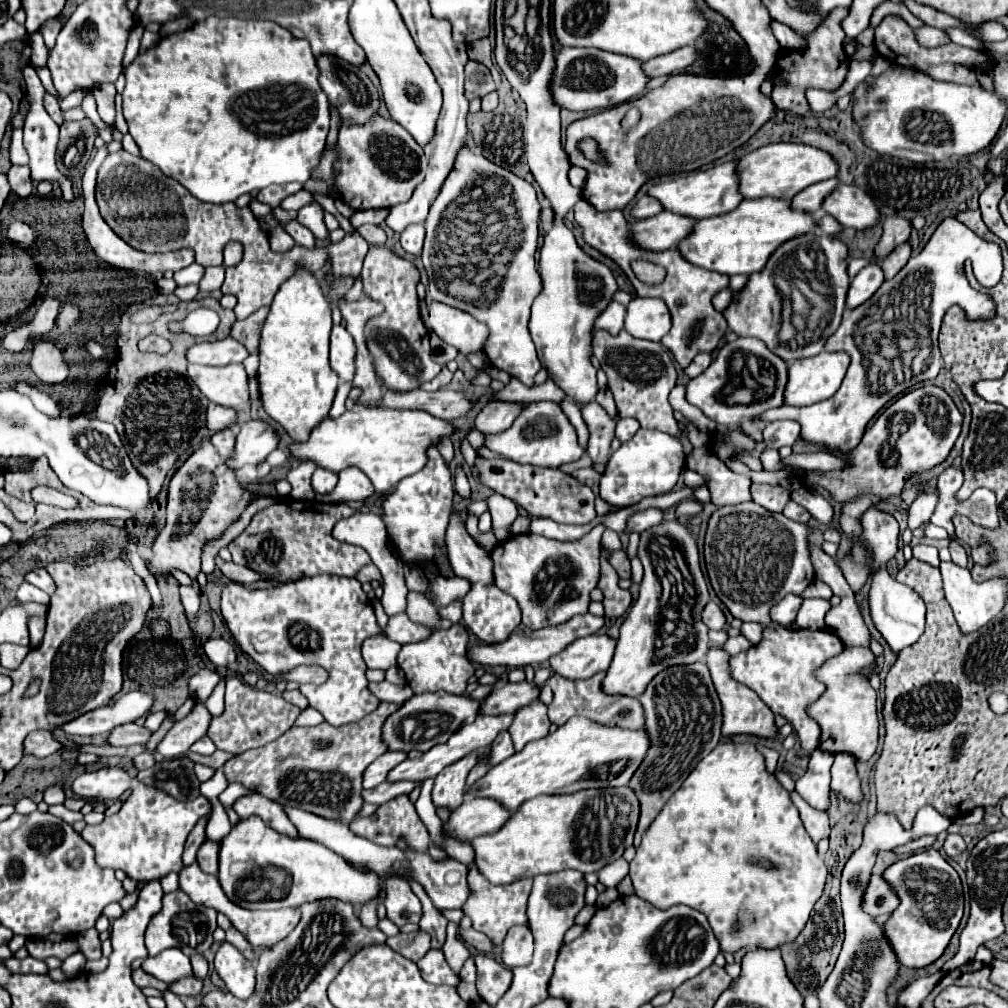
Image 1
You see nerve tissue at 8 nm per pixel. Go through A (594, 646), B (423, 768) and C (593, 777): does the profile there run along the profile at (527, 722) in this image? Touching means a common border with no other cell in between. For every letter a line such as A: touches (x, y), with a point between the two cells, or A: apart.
A: apart
B: touches (512, 722)
C: touches (532, 740)

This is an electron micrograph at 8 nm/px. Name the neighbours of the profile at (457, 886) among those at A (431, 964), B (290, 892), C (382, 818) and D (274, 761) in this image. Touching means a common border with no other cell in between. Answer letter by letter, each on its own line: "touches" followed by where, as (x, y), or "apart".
A: apart
B: touches (340, 855)
C: touches (369, 840)
D: touches (316, 814)

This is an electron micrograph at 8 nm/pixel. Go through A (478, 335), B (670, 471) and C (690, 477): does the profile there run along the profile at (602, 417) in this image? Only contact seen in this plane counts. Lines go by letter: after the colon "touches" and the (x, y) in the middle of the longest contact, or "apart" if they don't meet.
A: apart
B: touches (606, 462)
C: apart

